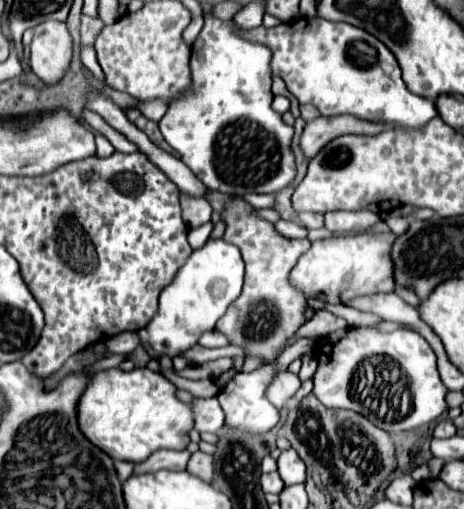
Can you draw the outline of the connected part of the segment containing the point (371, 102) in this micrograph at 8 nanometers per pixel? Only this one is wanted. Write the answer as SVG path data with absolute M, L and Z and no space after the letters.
M298 18L286 24L278 24L274 28L260 26L244 30L244 36L252 38L252 42L264 42L264 46L272 50L272 62L270 62L272 76L280 76L300 104L314 104L322 116L352 114L362 120L384 122L392 126L400 124L404 128L422 128L428 120L436 116L436 106L432 100L420 98L406 88L394 54L378 38L364 32L362 28L356 28L346 22Z

